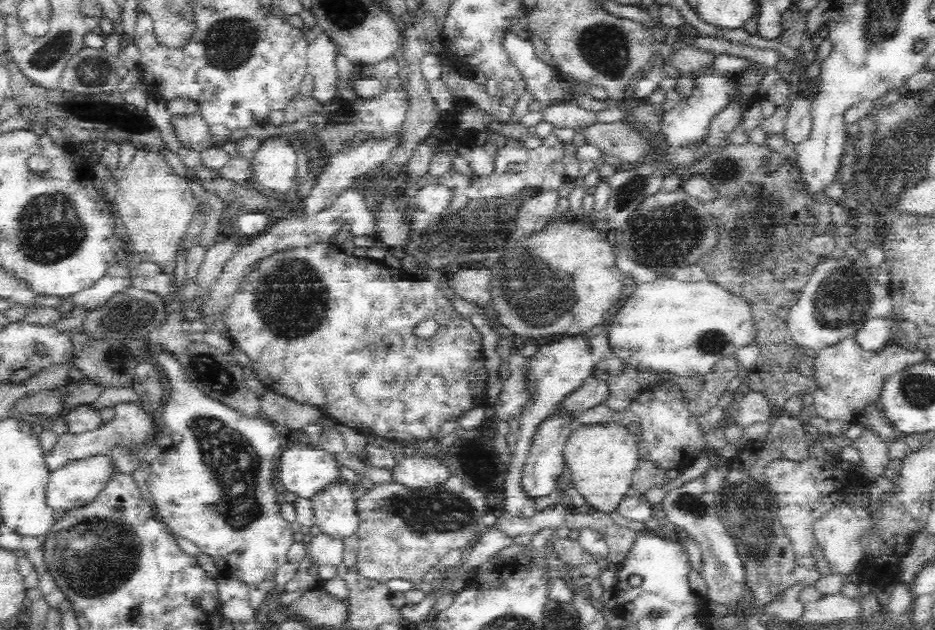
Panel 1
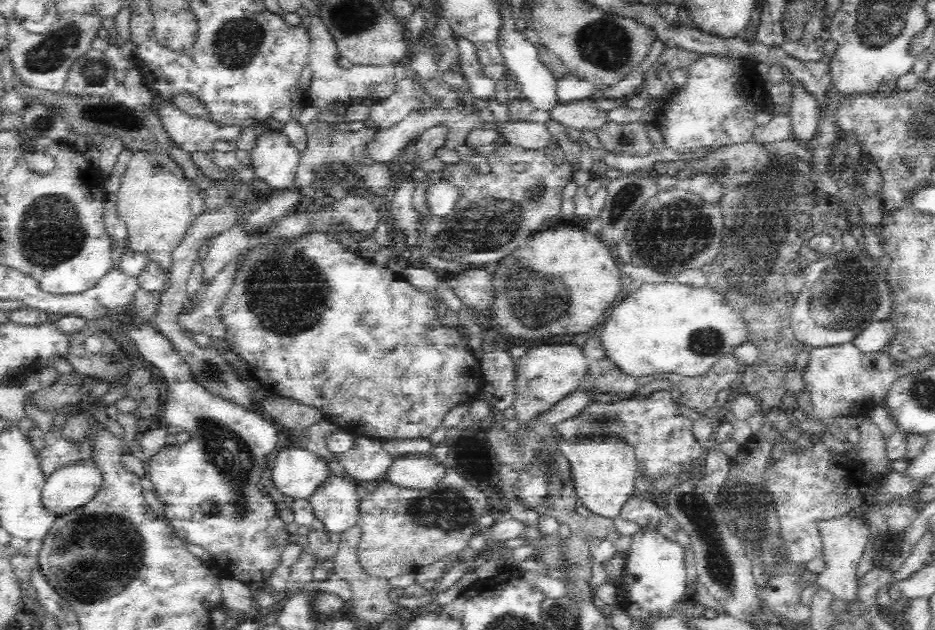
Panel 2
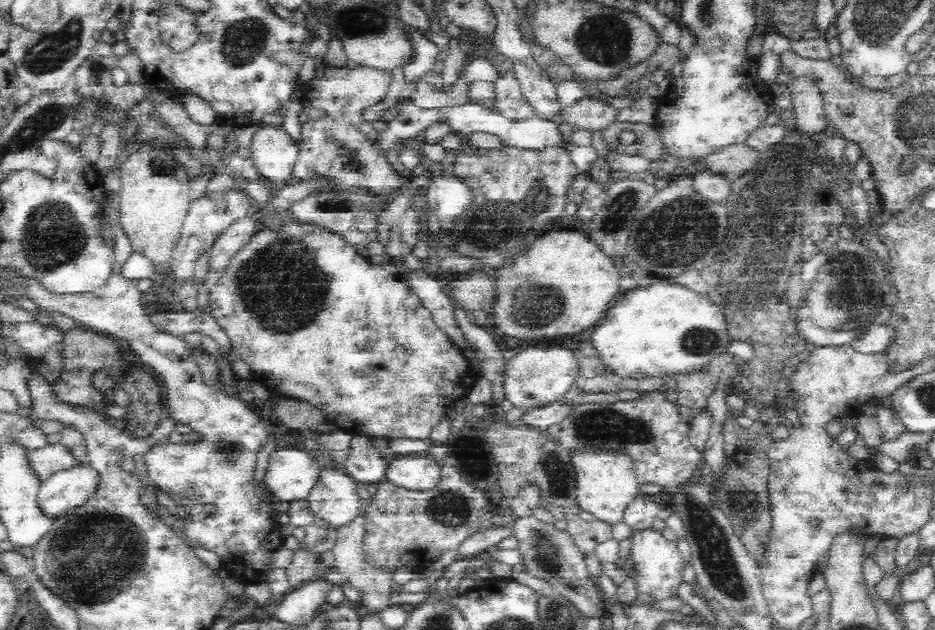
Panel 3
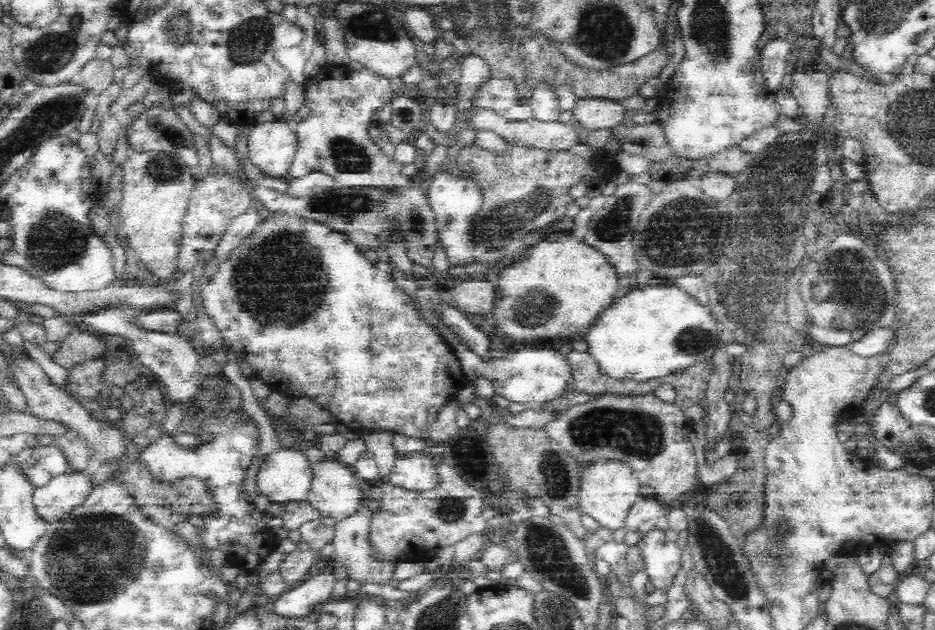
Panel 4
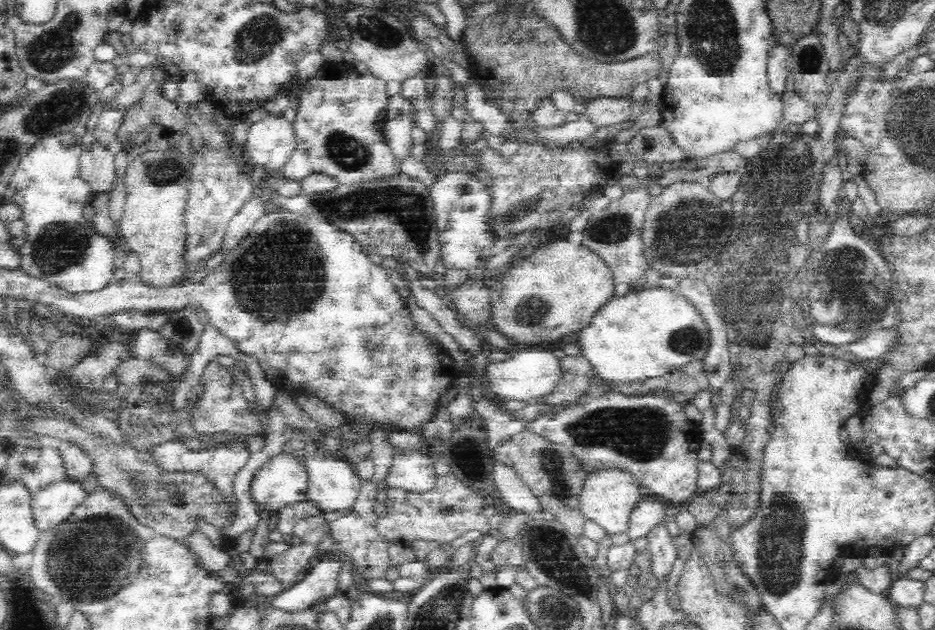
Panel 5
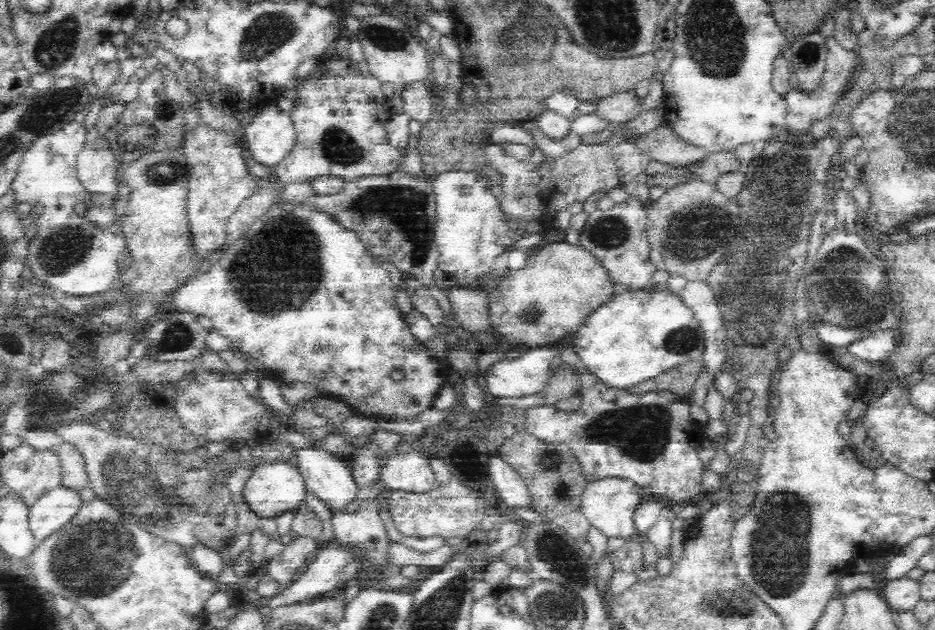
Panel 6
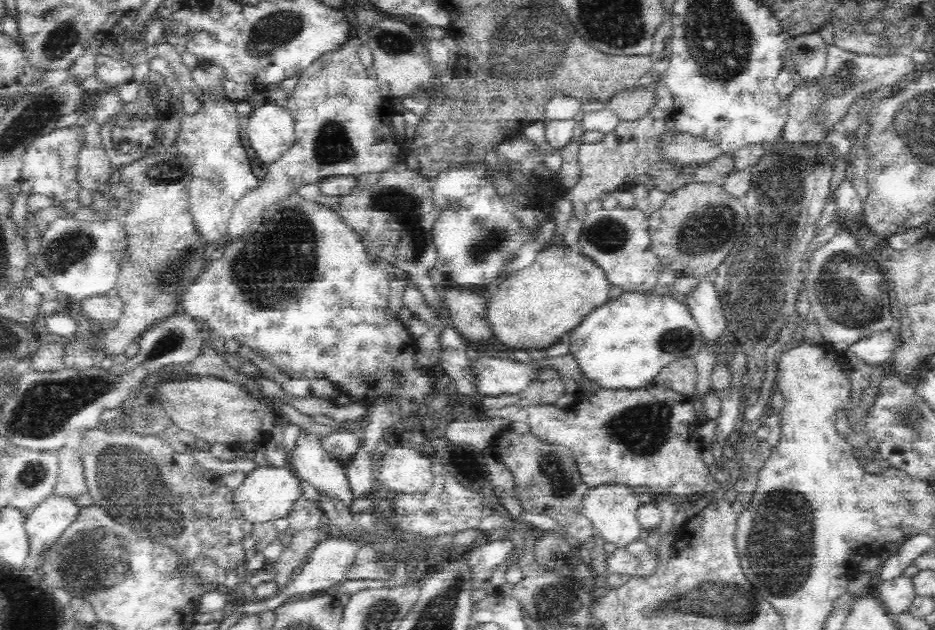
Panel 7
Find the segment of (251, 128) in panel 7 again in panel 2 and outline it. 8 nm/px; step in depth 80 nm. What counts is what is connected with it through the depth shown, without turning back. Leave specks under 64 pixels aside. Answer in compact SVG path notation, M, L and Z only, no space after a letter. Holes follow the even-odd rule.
M280 129L262 132L251 150L254 174L272 188L281 191L295 185L300 154Z

